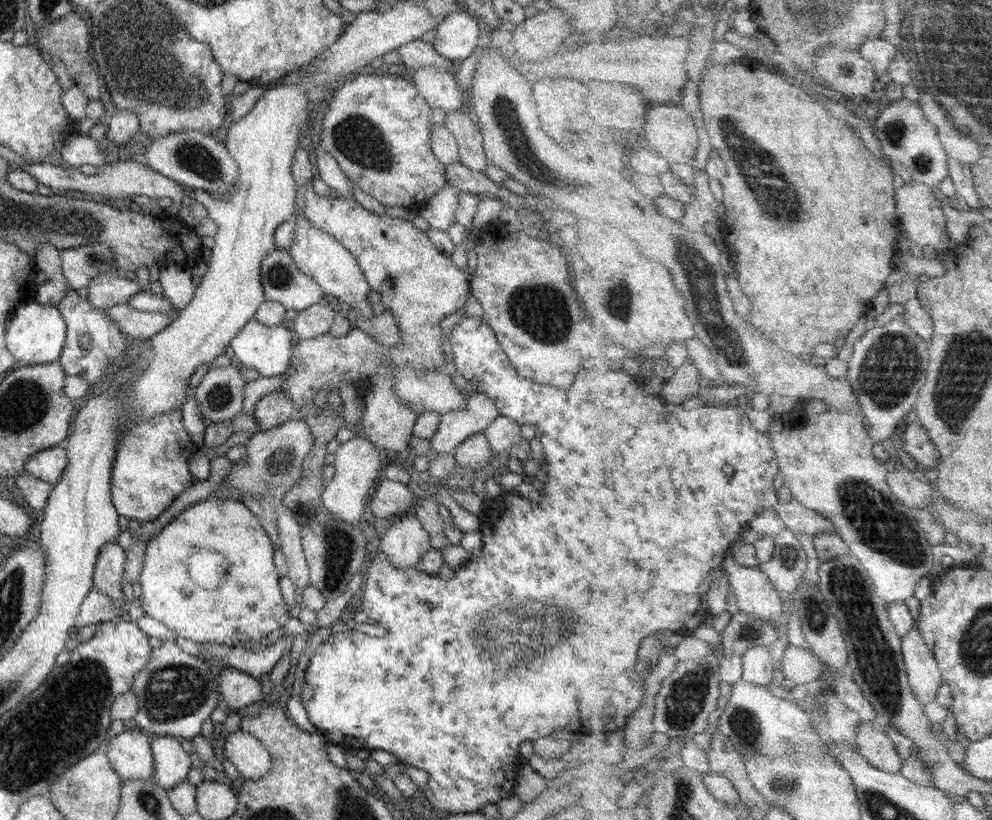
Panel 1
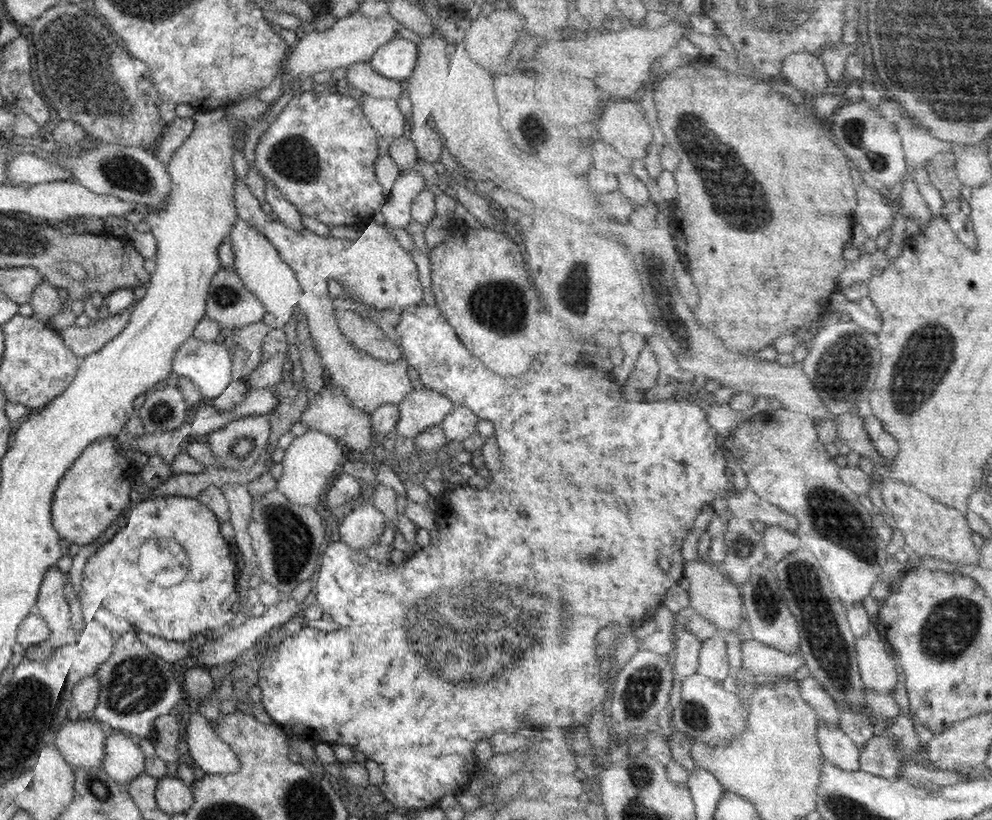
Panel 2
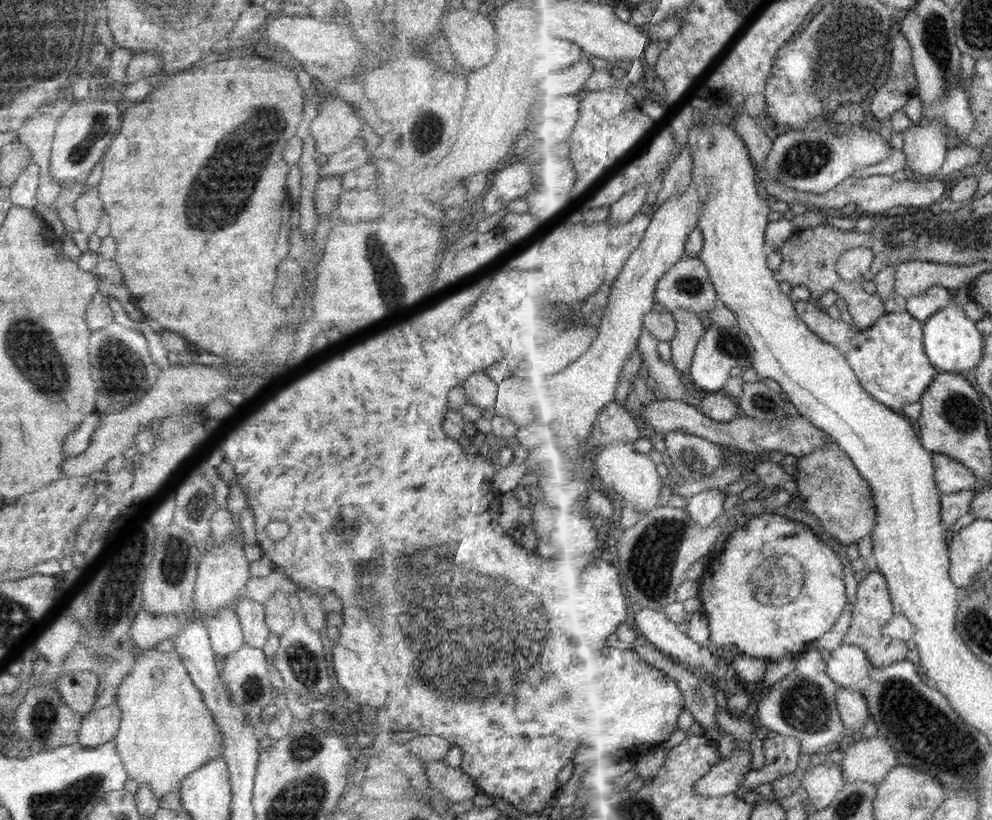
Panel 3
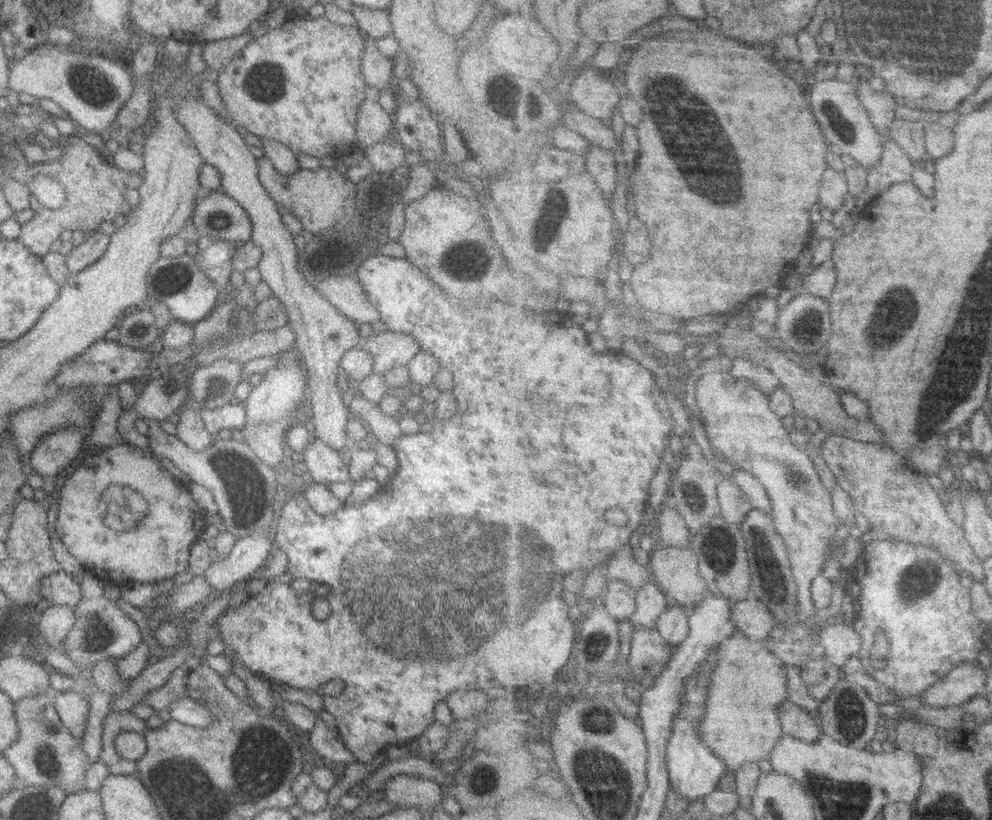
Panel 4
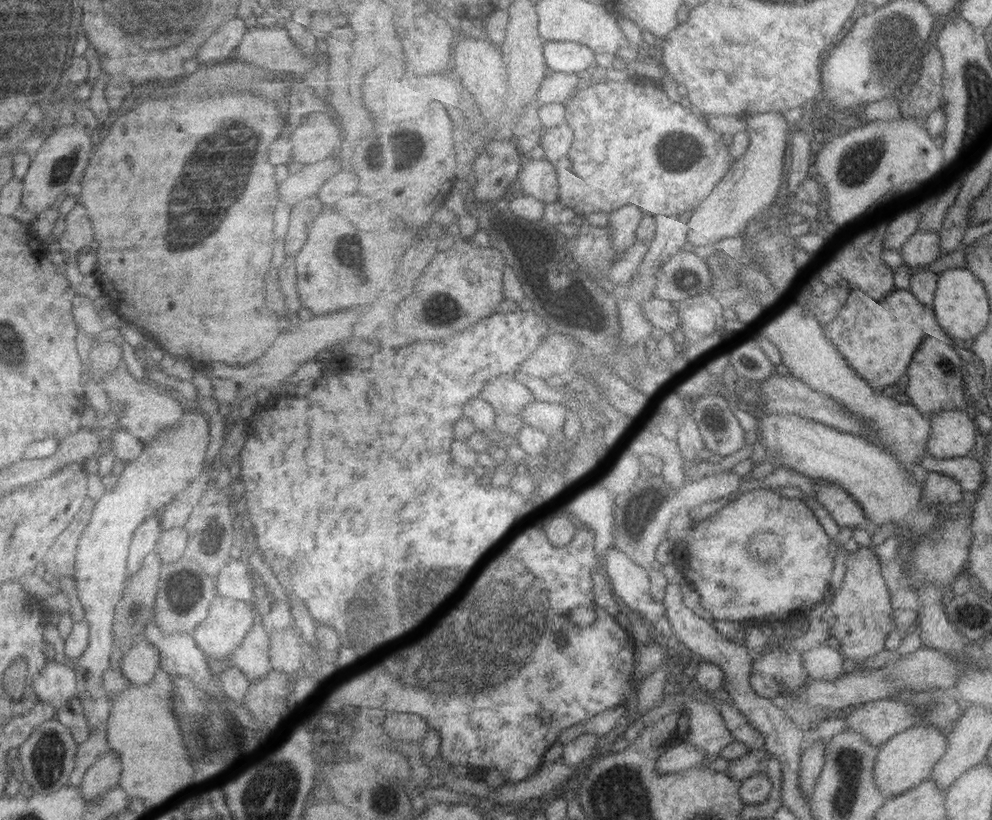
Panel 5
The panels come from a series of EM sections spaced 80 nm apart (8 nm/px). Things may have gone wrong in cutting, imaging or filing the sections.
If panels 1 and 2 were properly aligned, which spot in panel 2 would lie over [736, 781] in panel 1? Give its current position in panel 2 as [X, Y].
[692, 776]

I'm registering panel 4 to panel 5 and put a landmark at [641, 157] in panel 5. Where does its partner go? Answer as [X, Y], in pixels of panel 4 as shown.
[295, 90]

